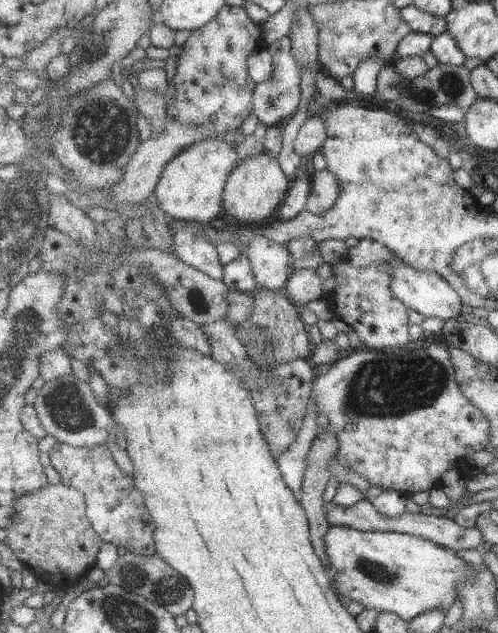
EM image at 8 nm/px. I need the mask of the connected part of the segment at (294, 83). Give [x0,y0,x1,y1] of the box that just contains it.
[254,37,301,127]

